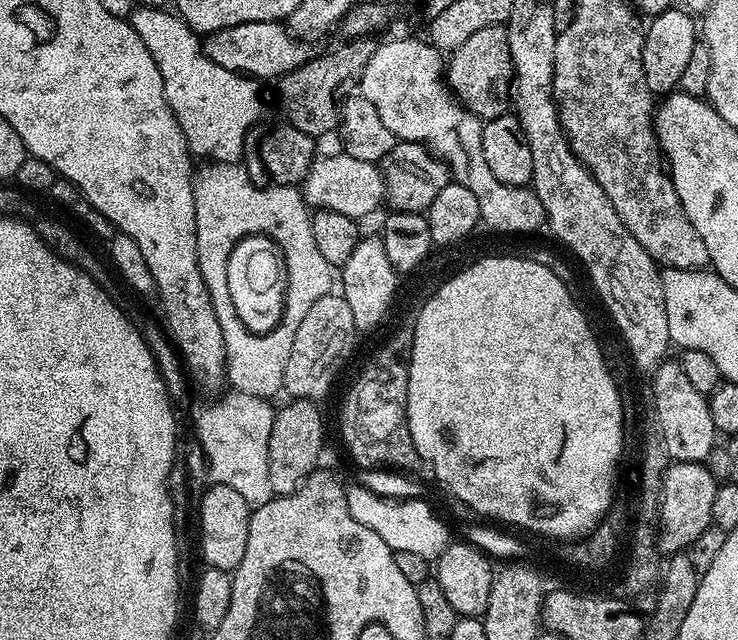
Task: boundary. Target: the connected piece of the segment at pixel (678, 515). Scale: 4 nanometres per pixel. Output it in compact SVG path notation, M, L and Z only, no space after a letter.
M677 460L665 467L660 482L658 547L661 553L683 553L691 548L694 538L698 538L702 530L713 527L712 511L717 487L718 481L712 476L707 463Z

